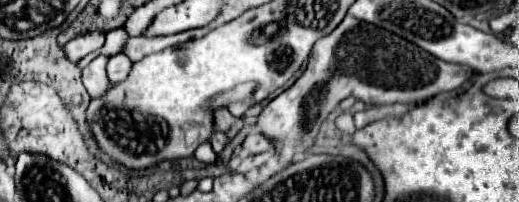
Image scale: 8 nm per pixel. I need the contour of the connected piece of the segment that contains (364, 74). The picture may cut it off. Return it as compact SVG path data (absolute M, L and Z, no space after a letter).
M346 16L334 32L322 36L314 44L302 76L288 90L266 104L258 116L256 128L276 144L280 166L284 168L296 160L296 152L298 158L306 156L308 148L314 144L320 124L340 100L358 94L364 104L372 106L396 102L422 104L428 98L440 94L442 84L444 92L458 88L466 80L466 72L466 66L442 62L394 32Z

